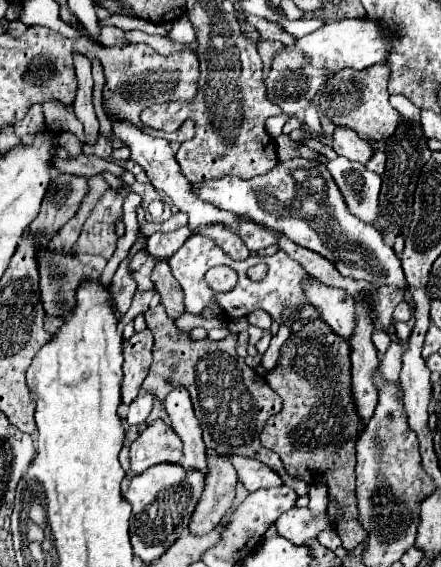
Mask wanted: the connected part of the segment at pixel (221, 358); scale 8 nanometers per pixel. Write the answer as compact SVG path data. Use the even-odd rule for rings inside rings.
M162 305L148 309L146 325L154 333L154 361L148 371L148 377L142 383L144 391L152 391L160 401L174 389L176 385L184 385L190 393L194 411L198 415L200 427L204 431L206 447L214 447L222 451L222 447L230 447L232 455L256 457L276 473L280 473L282 481L290 485L298 495L308 493L308 485L290 473L286 473L284 463L276 453L260 445L260 431L266 425L268 417L278 413L282 407L282 399L268 387L266 379L252 371L244 359L236 355L236 341L212 341L212 339L190 339L190 333L180 331L164 311Z

